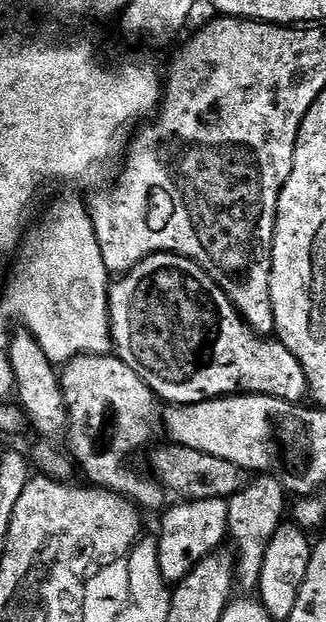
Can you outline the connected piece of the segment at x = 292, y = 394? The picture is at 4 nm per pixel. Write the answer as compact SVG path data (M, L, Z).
M157 252L153 256L148 256L143 262L139 262L120 278L114 279L109 290L109 325L113 331L113 348L116 355L127 366L131 366L131 370L135 370L135 374L139 374L139 378L143 378L146 386L153 391L153 395L164 401L166 405L198 404L199 402L216 400L218 396L240 392L258 392L261 396L269 396L268 398L276 398L285 401L286 404L297 406L304 401L301 399L306 399L309 396L307 374L303 374L303 366L299 362L299 358L295 358L295 354L291 354L291 350L287 350L287 346L282 344L280 340L266 338L262 333L254 332L251 325L241 317L229 295L219 287L217 280L211 278L209 272L204 272L194 260L188 260L186 256L177 256L173 252Z

